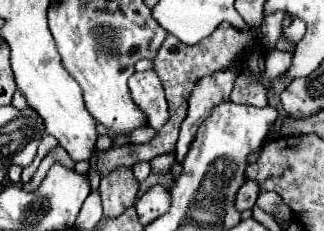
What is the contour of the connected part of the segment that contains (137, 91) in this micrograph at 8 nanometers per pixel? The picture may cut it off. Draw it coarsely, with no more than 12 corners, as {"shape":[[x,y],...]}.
{"shape":[[155,71],[133,73],[129,89],[153,129],[169,113]]}

